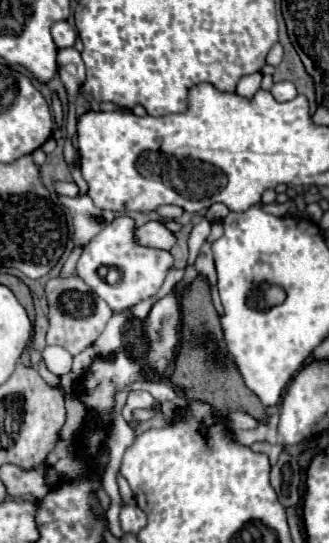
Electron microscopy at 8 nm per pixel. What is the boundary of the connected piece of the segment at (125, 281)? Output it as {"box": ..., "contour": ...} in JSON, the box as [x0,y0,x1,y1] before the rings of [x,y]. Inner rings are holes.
{"box":[76,217,172,311],"contour":[[[116,217],[110,225],[106,225],[86,247],[84,253],[78,259],[76,273],[82,281],[86,281],[98,297],[102,297],[112,311],[128,309],[152,295],[158,293],[160,285],[164,283],[166,273],[172,267],[172,255],[168,251],[160,249],[148,249],[142,245],[136,245],[134,241],[134,221],[130,217]],[[100,267],[112,267],[118,269],[120,277],[116,283],[108,283],[100,275]]]}

